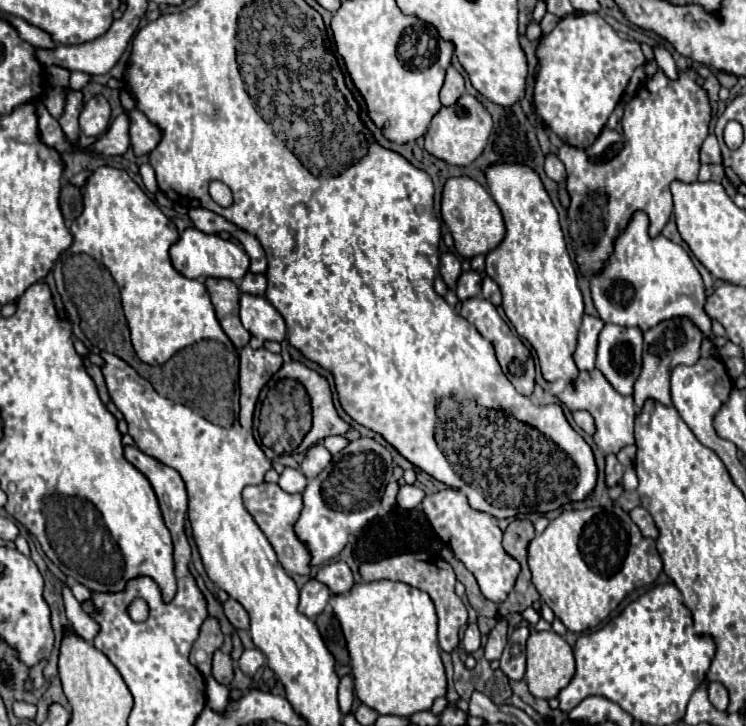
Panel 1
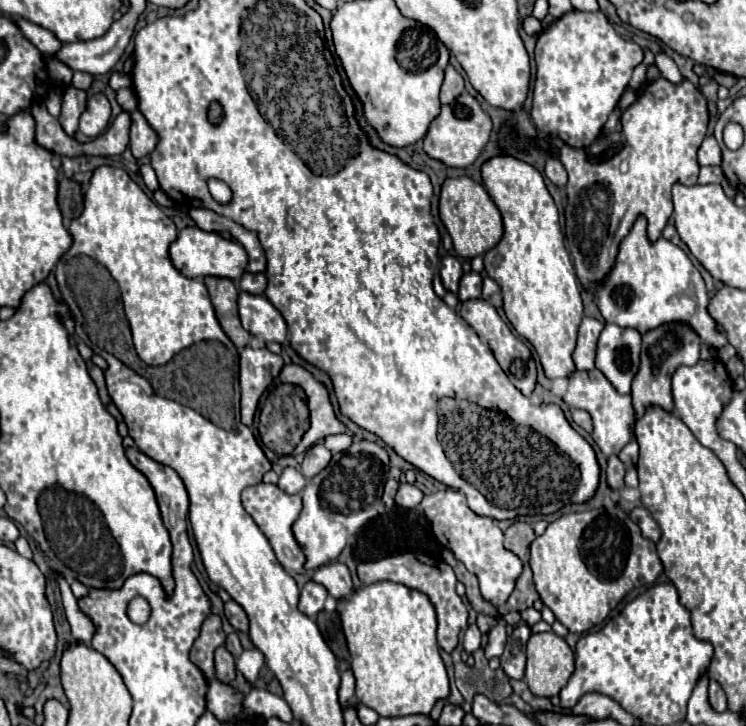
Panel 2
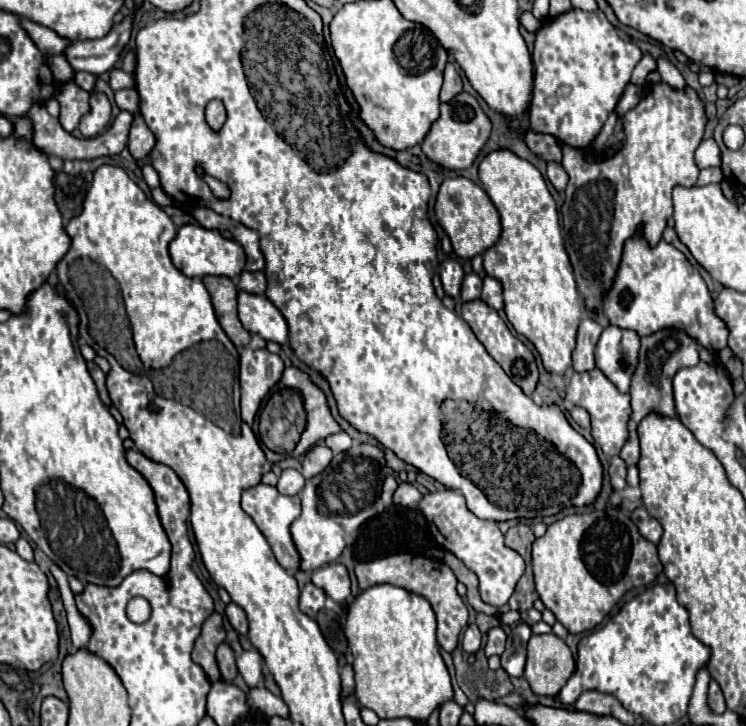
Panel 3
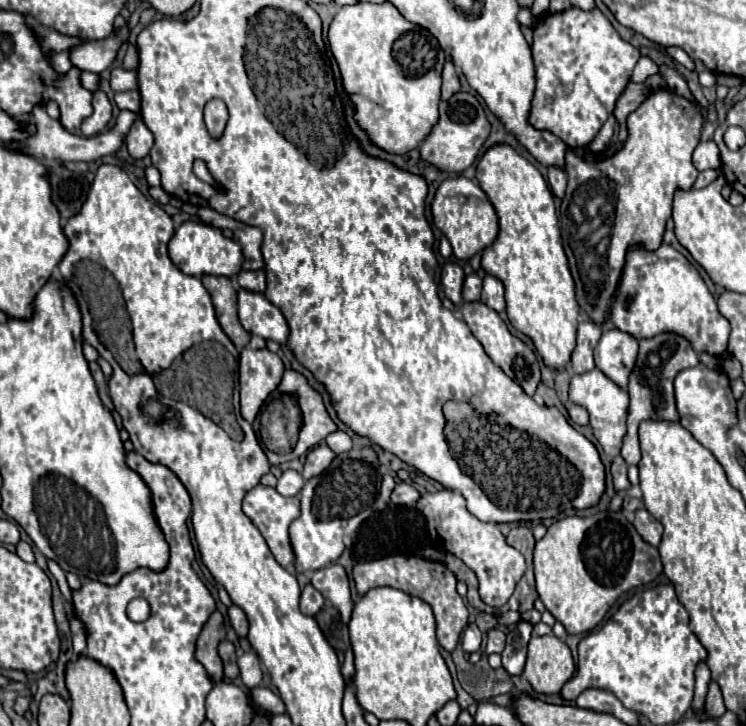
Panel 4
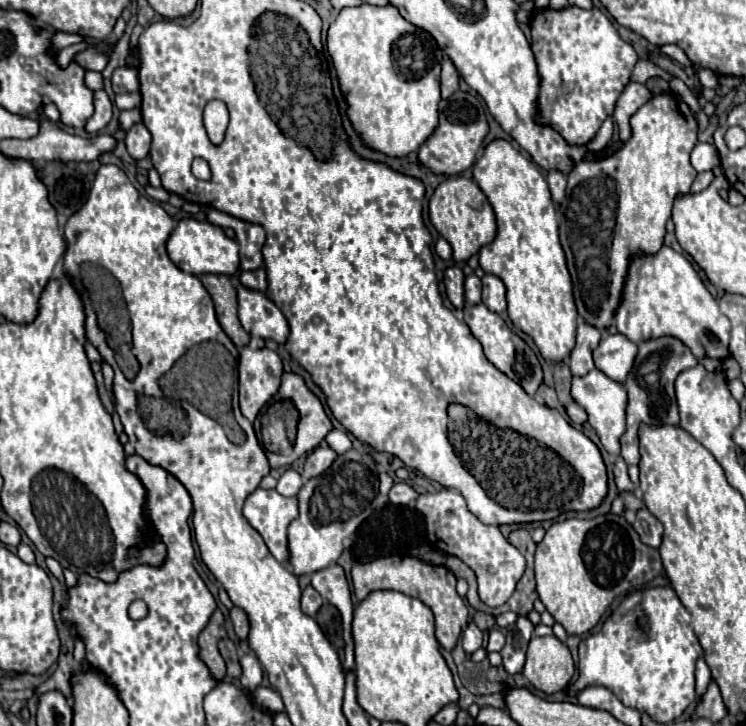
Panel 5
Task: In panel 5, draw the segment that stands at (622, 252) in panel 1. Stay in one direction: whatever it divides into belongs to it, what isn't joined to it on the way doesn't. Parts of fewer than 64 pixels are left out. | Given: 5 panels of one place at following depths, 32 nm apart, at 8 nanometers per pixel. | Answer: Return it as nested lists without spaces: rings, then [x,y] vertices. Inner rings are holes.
[[[662,246],[652,256],[636,254],[630,258],[628,278],[624,280],[614,326],[632,342],[652,340],[658,336],[676,336],[694,352],[696,358],[710,356],[716,360],[726,360],[730,356],[728,318],[720,312],[718,302],[706,290],[694,266],[670,246]]]

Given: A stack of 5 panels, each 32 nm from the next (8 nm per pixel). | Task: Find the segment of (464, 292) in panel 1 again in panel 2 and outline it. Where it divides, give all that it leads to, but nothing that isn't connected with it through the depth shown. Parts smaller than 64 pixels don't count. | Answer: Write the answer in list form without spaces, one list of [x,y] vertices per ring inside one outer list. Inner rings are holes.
[[[468,272],[462,276],[460,280],[460,288],[458,288],[458,298],[464,300],[472,300],[478,298],[482,292],[482,276],[476,272]]]

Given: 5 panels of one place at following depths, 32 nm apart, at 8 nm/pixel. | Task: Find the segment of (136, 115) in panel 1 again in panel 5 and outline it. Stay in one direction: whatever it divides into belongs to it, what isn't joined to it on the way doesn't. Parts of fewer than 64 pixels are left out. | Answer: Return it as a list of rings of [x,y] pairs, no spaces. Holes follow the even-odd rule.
[[[138,122],[136,126],[132,126],[132,128],[128,130],[128,134],[126,134],[126,140],[124,140],[124,142],[126,142],[128,154],[130,154],[132,158],[140,160],[140,158],[144,158],[144,156],[150,152],[152,136],[150,136],[148,128],[146,128],[142,122]]]

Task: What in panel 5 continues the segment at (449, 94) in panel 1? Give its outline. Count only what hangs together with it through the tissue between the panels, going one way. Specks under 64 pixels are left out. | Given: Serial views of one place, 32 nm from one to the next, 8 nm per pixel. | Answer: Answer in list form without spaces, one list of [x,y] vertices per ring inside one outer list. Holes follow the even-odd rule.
[[[444,60],[442,64],[442,98],[450,98],[458,90],[458,72],[450,60]]]

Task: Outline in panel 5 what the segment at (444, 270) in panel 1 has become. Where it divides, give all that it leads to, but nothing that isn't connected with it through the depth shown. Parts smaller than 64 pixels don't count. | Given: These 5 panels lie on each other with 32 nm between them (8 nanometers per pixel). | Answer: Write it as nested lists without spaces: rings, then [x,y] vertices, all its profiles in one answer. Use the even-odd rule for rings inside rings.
[[[450,266],[444,272],[444,286],[446,286],[446,296],[448,300],[456,306],[464,306],[464,274],[458,266]]]

